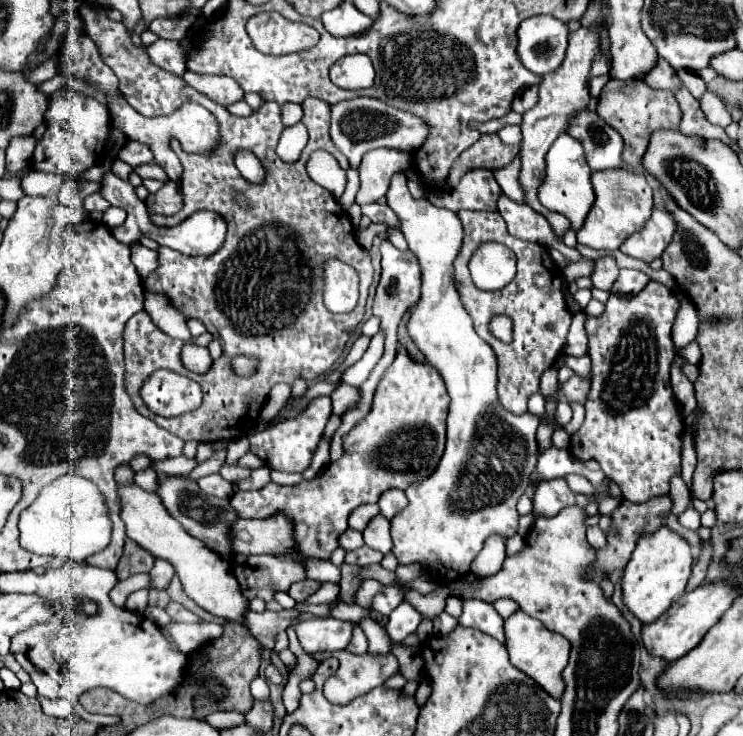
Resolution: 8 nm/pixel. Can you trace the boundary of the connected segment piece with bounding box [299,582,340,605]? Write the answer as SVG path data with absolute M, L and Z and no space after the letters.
M331 582L322 583L320 588L313 593L309 598L306 598L305 601L299 604L323 604L330 603L336 600L339 595L340 588L338 585Z

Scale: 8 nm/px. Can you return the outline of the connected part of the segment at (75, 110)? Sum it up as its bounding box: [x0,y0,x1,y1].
[31,86,109,180]

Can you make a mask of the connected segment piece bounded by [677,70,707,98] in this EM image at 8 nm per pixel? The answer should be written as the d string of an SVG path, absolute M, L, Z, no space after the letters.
M677 70L677 76L679 76L681 84L683 84L695 98L699 98L699 96L707 90L707 86L705 86L705 82L701 80L701 76L697 76L697 74L689 72L689 70Z

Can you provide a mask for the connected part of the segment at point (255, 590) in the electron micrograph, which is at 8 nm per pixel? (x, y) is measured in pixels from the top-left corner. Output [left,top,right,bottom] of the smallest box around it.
[240,555,305,602]

